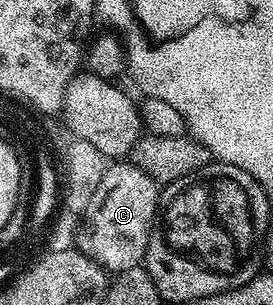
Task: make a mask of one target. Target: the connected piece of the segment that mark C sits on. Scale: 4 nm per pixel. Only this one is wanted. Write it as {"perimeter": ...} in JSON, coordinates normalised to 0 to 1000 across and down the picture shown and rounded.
{"perimeter":[[[414,531],[374,580],[374,607],[330,646],[330,672],[300,695],[308,734],[293,744],[286,820],[396,895],[516,872],[571,728],[586,633],[579,603],[495,534]]]}

